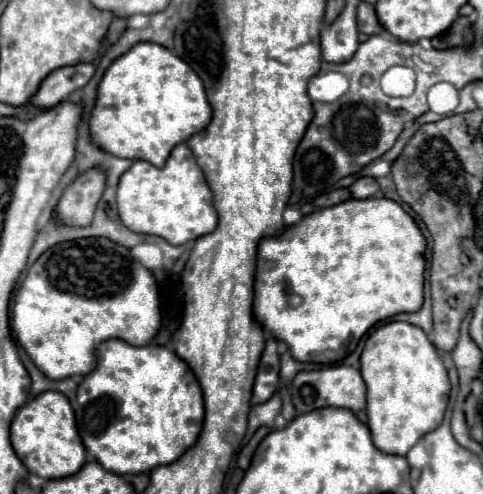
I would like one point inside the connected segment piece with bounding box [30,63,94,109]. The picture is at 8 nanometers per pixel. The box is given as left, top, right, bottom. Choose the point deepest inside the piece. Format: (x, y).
(56, 87)

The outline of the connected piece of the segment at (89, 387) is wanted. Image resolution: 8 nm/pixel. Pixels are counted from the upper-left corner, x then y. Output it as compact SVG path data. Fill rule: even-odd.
M110 339L96 349L96 367L76 391L76 427L90 457L116 475L146 473L174 463L202 429L202 389L190 367L160 345L134 347Z

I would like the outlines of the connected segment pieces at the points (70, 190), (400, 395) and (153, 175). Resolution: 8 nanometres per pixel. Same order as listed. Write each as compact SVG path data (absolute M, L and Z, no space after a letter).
M90 169L80 175L74 183L66 185L60 193L56 213L58 221L64 225L84 227L92 221L94 207L104 191L104 173L100 169Z
M390 321L376 327L368 335L360 355L360 373L366 383L368 429L382 453L406 455L420 437L442 423L450 381L436 347L420 327L404 321Z
M186 143L172 149L164 167L154 167L148 161L134 161L132 169L120 177L116 203L118 215L128 229L134 233L162 237L170 241L170 245L184 245L212 233L218 221L218 213L212 205L212 191L208 189L204 175Z

